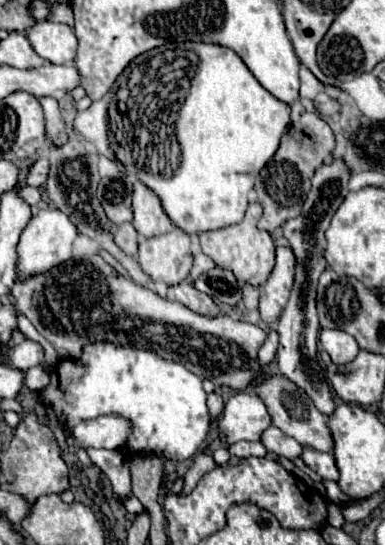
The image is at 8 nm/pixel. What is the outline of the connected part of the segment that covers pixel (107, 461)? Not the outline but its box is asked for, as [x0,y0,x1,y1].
[87,449,131,499]

